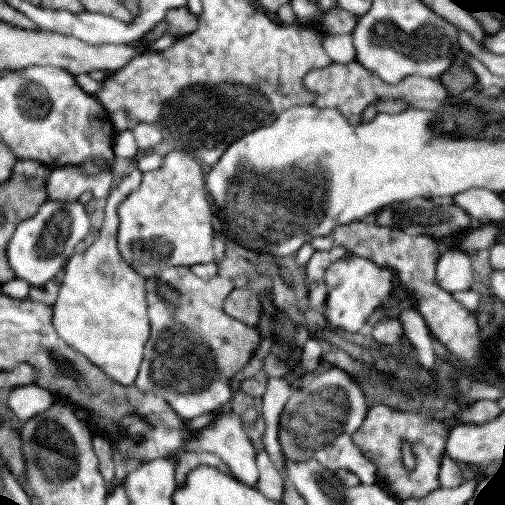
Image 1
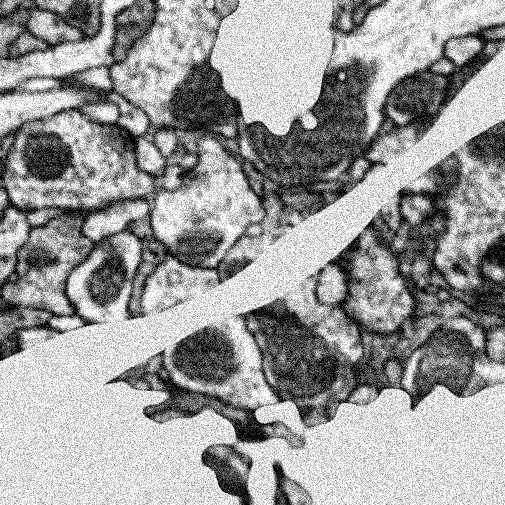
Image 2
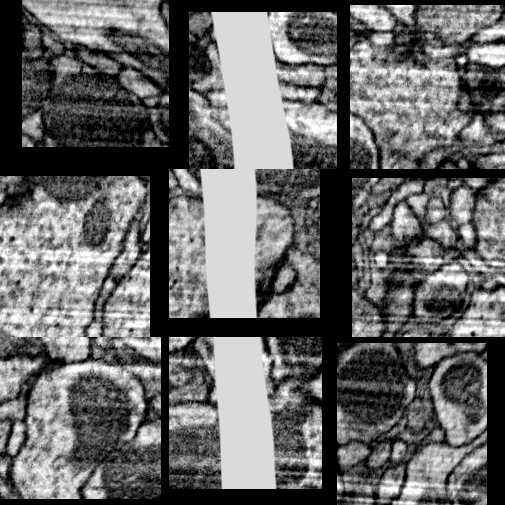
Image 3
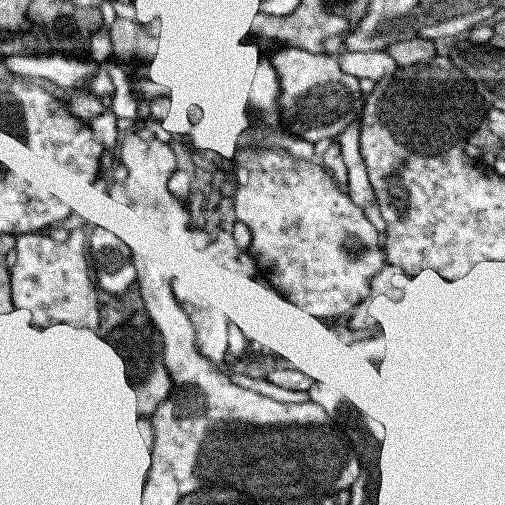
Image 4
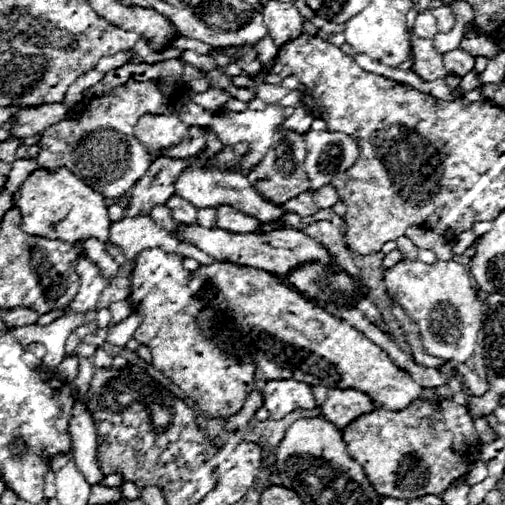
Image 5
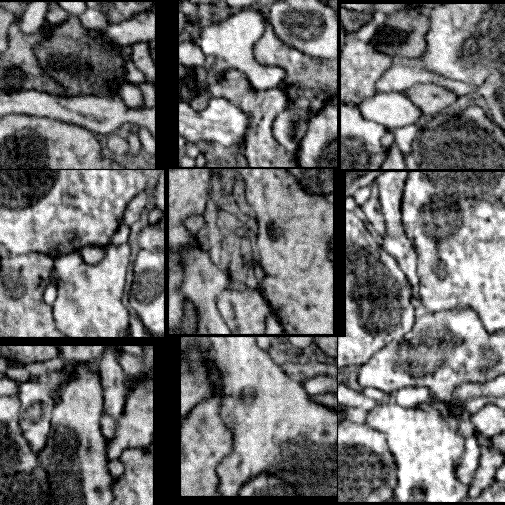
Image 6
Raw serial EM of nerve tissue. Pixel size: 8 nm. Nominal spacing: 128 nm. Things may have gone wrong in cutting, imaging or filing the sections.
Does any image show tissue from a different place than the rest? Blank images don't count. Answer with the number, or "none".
5

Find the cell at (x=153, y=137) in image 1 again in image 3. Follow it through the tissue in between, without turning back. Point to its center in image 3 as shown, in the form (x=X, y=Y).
(x=435, y=212)

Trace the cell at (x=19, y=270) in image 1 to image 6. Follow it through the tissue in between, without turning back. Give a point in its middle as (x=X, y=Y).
(x=38, y=396)

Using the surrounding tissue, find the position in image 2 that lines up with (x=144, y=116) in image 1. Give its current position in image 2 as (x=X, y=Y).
(x=154, y=120)

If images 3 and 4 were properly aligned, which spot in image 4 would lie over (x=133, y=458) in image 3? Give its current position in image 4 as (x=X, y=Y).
(x=325, y=440)

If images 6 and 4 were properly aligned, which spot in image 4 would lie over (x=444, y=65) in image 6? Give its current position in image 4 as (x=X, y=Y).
(x=401, y=19)

